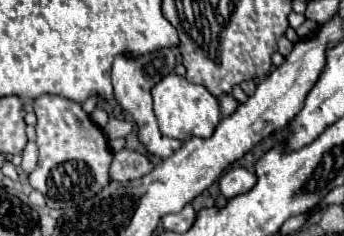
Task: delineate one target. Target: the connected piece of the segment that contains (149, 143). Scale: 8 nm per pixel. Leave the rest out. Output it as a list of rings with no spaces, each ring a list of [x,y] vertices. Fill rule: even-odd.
[[[160,49],[156,53],[150,53],[150,55],[144,55],[140,59],[126,59],[126,57],[116,57],[114,65],[112,65],[112,85],[114,85],[114,97],[122,109],[122,115],[126,121],[130,121],[134,127],[136,127],[136,133],[138,133],[138,141],[148,149],[150,155],[156,155],[156,157],[170,157],[174,151],[180,149],[180,141],[178,139],[170,139],[170,137],[164,137],[158,129],[158,121],[154,117],[154,111],[152,111],[152,87],[162,79],[166,77],[168,73],[174,71],[174,65],[176,65],[176,57],[174,57],[174,51],[172,49]]]

